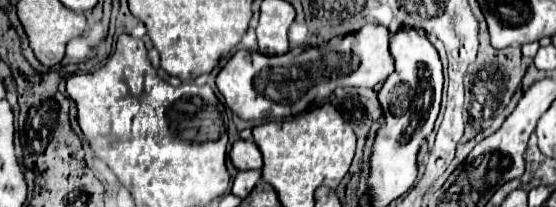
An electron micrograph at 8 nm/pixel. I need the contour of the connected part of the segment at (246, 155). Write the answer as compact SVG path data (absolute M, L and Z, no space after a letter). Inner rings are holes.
M238 139L232 145L230 159L232 159L234 167L238 167L240 171L246 171L246 169L262 169L262 153L260 153L260 149L258 149L258 145L254 141Z

